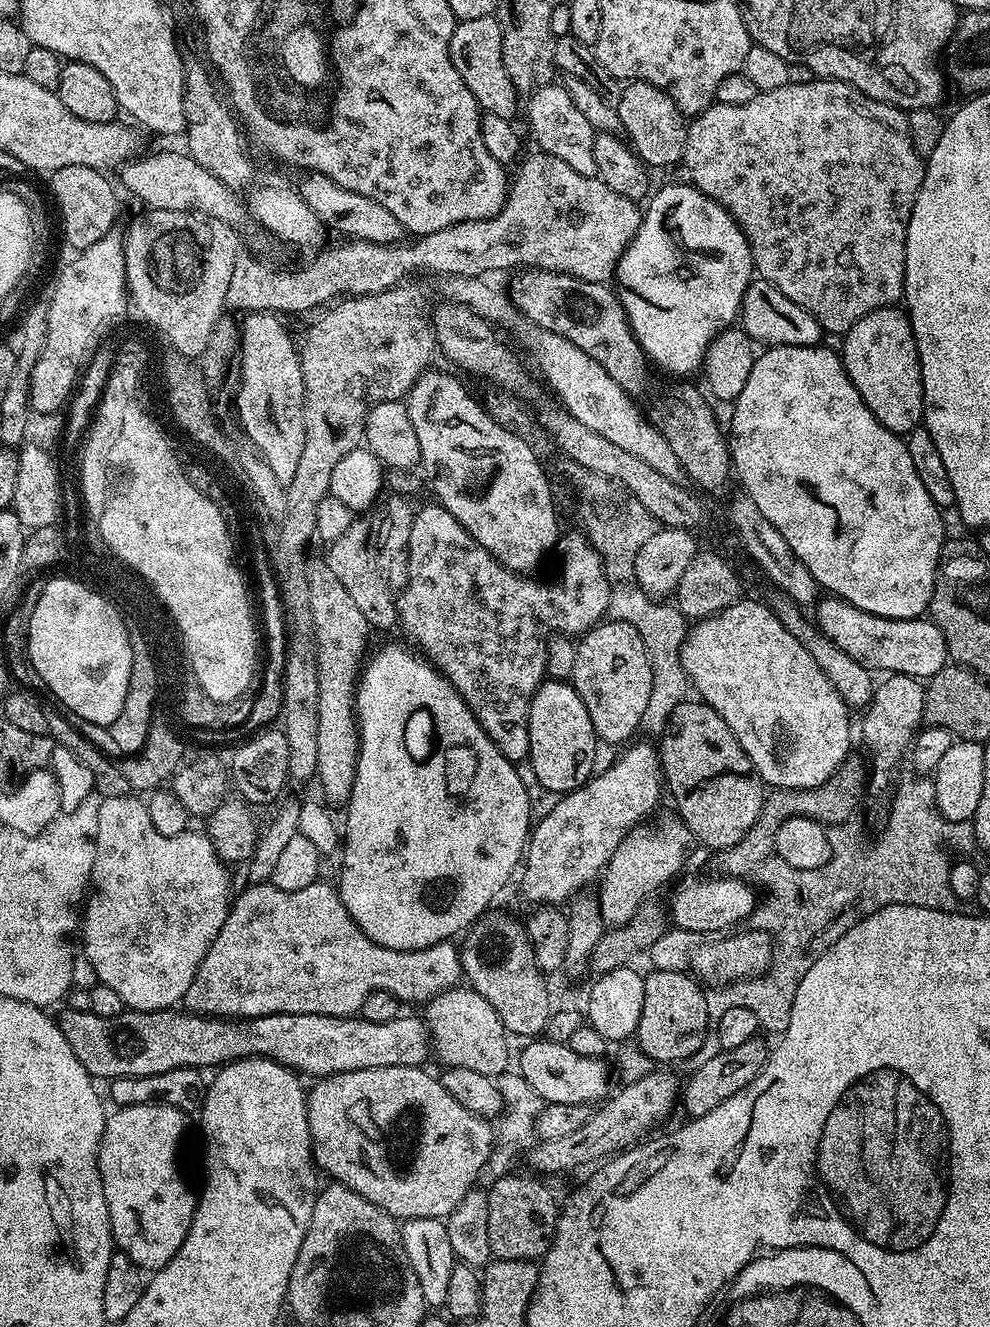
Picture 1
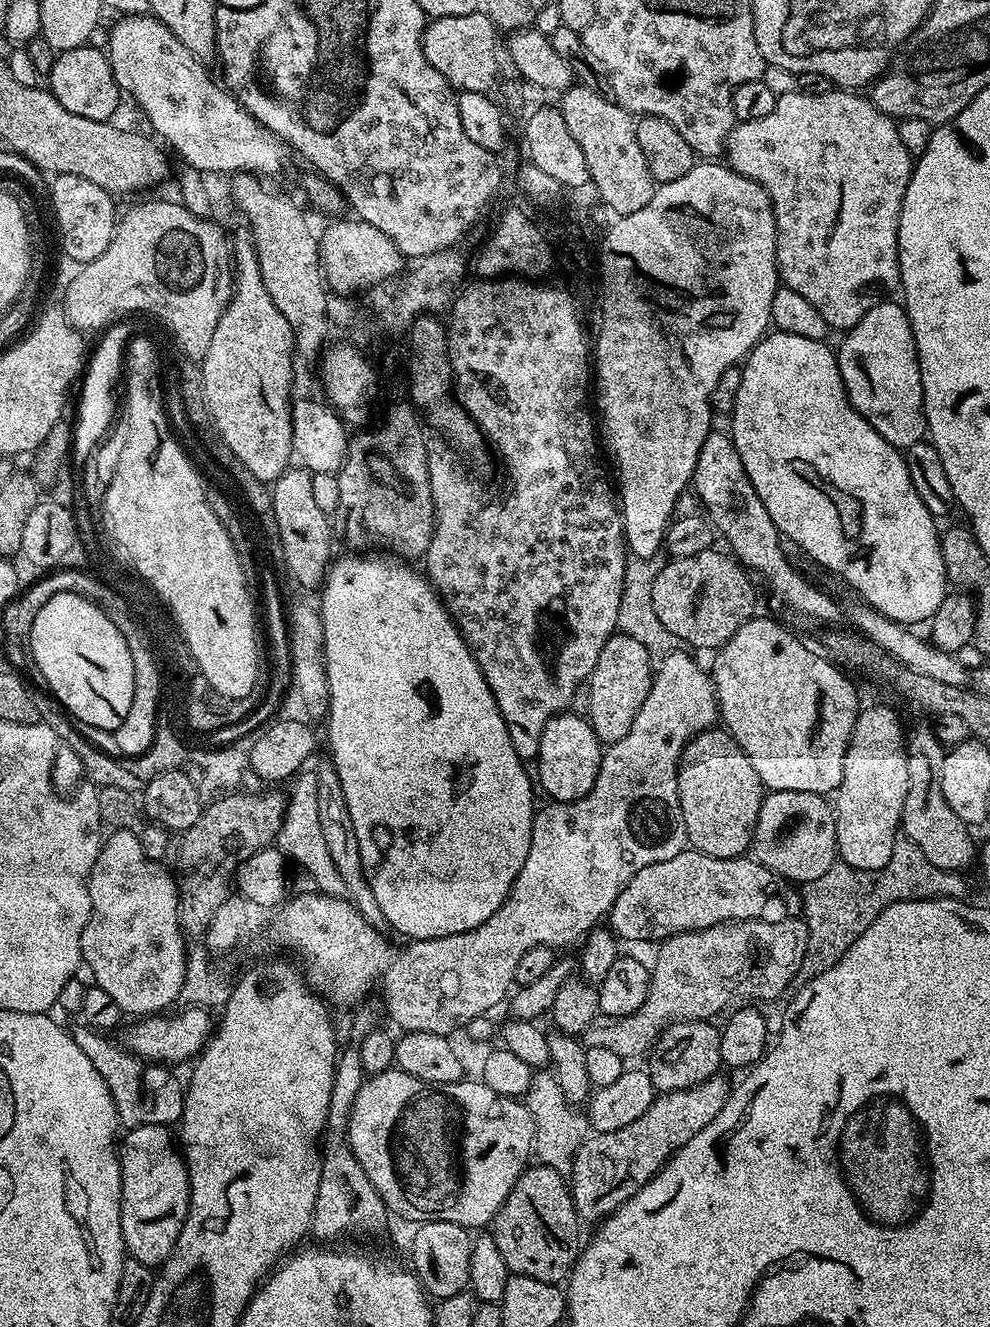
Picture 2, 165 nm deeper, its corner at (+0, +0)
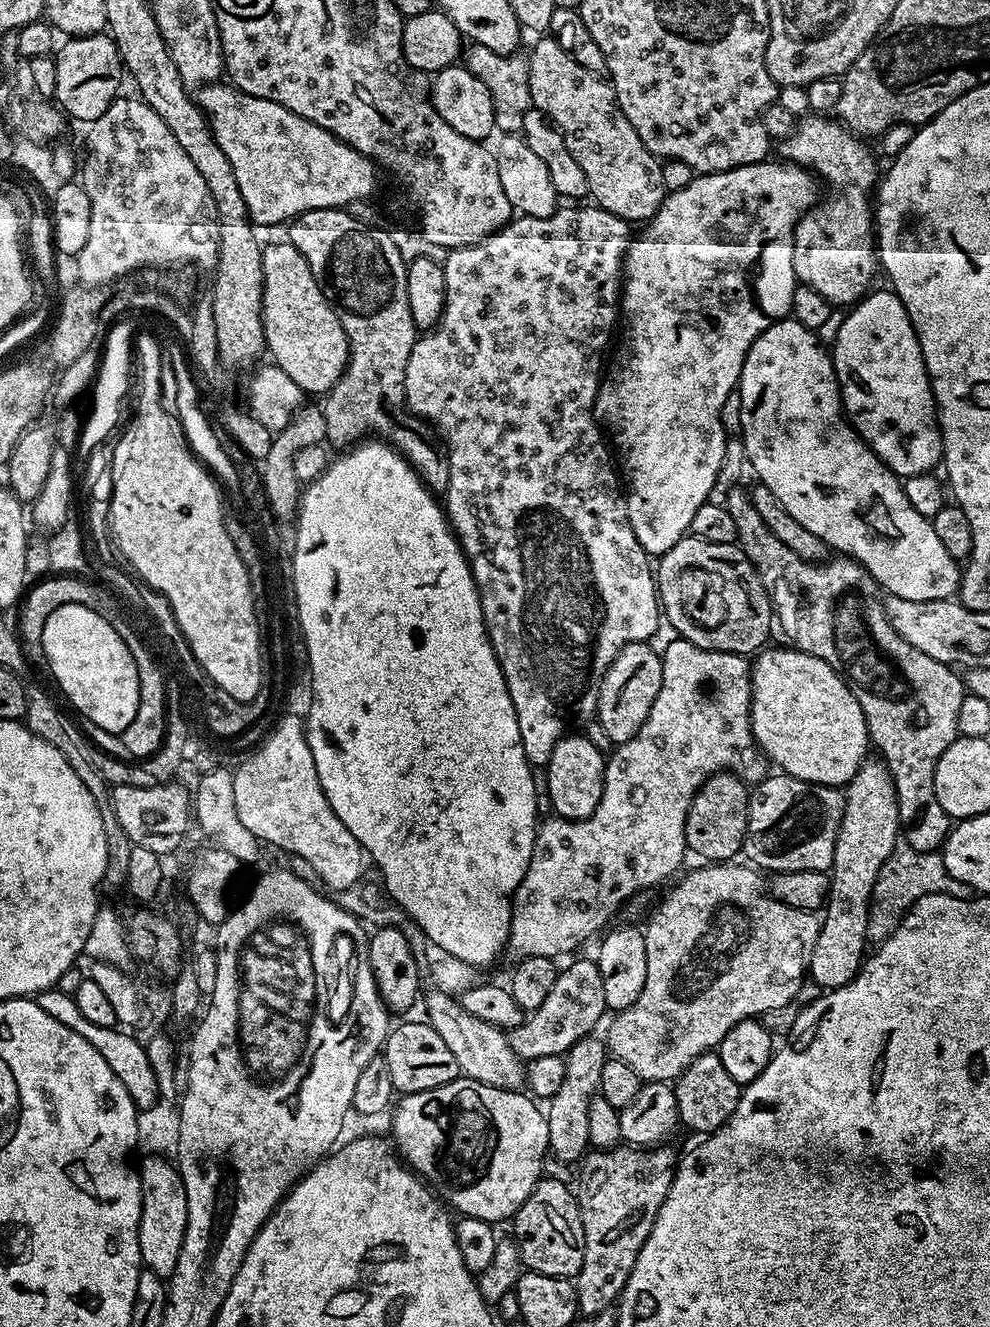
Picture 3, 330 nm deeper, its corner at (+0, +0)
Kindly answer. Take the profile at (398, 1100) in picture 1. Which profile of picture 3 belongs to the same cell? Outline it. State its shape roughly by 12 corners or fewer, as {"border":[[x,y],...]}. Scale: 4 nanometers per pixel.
{"border":[[457,1078],[403,1093],[401,1159],[493,1226],[545,1175],[531,1095]]}

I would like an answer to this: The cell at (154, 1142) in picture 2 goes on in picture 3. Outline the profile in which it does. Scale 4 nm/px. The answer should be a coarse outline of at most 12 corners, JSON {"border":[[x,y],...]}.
{"border":[[171,1159],[139,1161],[141,1265],[171,1278],[188,1207]]}

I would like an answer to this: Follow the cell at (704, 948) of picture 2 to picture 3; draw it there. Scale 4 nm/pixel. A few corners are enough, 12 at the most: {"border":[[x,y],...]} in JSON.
{"border":[[755,867],[685,871],[607,1051],[676,1081],[793,1000],[821,917]]}

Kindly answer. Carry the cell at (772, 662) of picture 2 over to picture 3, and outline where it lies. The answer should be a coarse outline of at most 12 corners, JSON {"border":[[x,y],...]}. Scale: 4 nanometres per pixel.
{"border":[[765,647],[752,737],[783,775],[848,785],[862,706],[826,662]]}

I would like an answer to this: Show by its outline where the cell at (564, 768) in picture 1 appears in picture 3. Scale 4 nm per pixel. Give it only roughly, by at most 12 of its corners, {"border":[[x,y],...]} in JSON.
{"border":[[566,734],[546,769],[552,812],[594,814],[604,789],[605,753]]}

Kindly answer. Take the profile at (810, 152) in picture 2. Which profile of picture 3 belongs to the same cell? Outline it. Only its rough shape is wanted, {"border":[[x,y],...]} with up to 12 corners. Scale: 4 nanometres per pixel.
{"border":[[839,119],[779,141],[828,183],[796,223],[790,272],[851,306],[878,272],[877,157]]}

